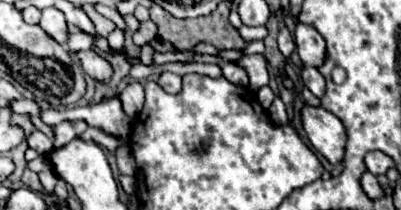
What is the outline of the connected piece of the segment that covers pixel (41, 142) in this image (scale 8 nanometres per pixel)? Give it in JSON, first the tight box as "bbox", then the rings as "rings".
{"bbox":[26,131,54,155],"rings":[[[34,131],[26,141],[28,141],[28,145],[32,149],[36,149],[42,155],[46,155],[46,153],[50,153],[54,149],[54,141],[50,137],[46,137],[44,133],[40,133],[40,131]]]}

